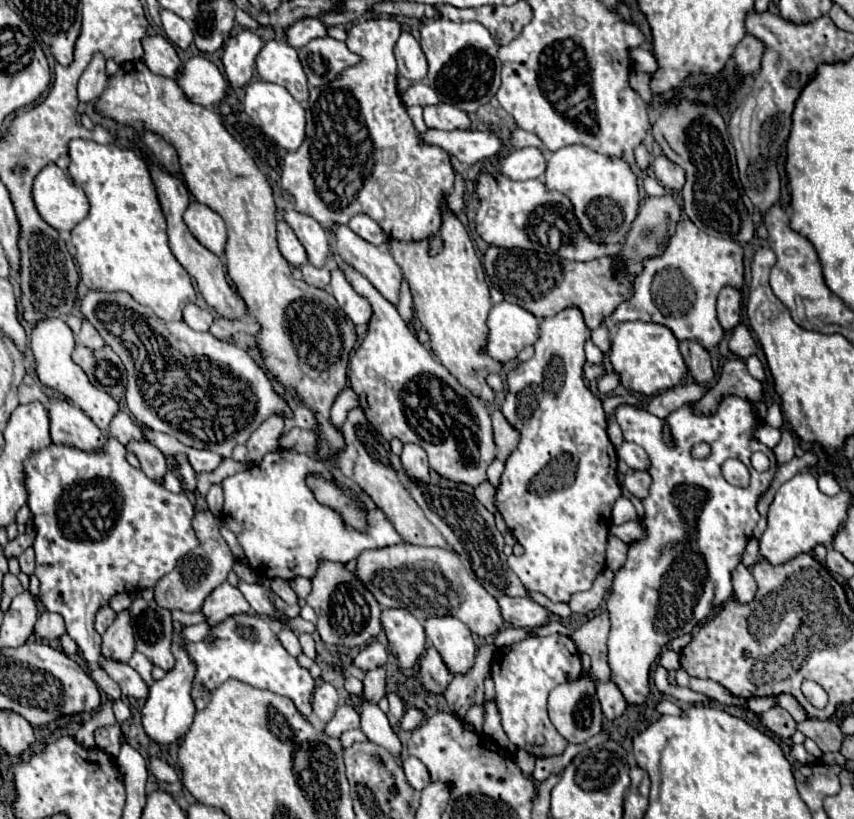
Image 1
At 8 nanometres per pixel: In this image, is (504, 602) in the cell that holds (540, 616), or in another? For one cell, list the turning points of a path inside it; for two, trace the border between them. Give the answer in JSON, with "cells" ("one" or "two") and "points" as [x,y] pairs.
{"cells":"one","points":[[521,617]]}

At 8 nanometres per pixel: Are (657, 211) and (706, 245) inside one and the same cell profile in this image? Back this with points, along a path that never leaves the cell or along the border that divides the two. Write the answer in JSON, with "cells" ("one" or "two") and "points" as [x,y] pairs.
{"cells":"two","points":[[634,278],[637,278],[638,274],[642,273],[647,259],[660,257],[665,252],[669,239],[675,234],[677,223],[684,216]]}

